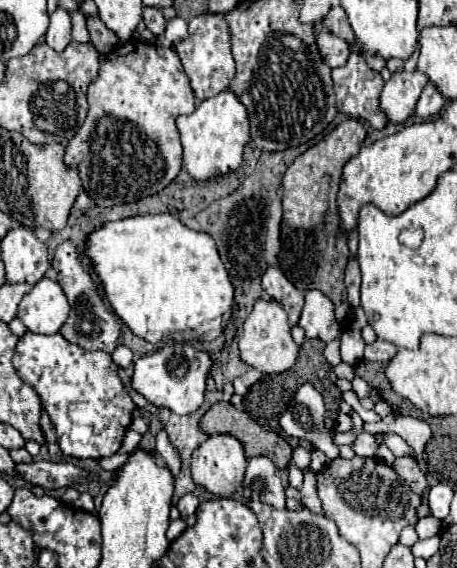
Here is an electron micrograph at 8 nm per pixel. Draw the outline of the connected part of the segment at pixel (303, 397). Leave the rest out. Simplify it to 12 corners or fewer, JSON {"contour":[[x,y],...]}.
{"contour":[[303,384],[279,418],[285,434],[307,442],[329,460],[339,458],[323,426],[325,404],[311,384]]}

